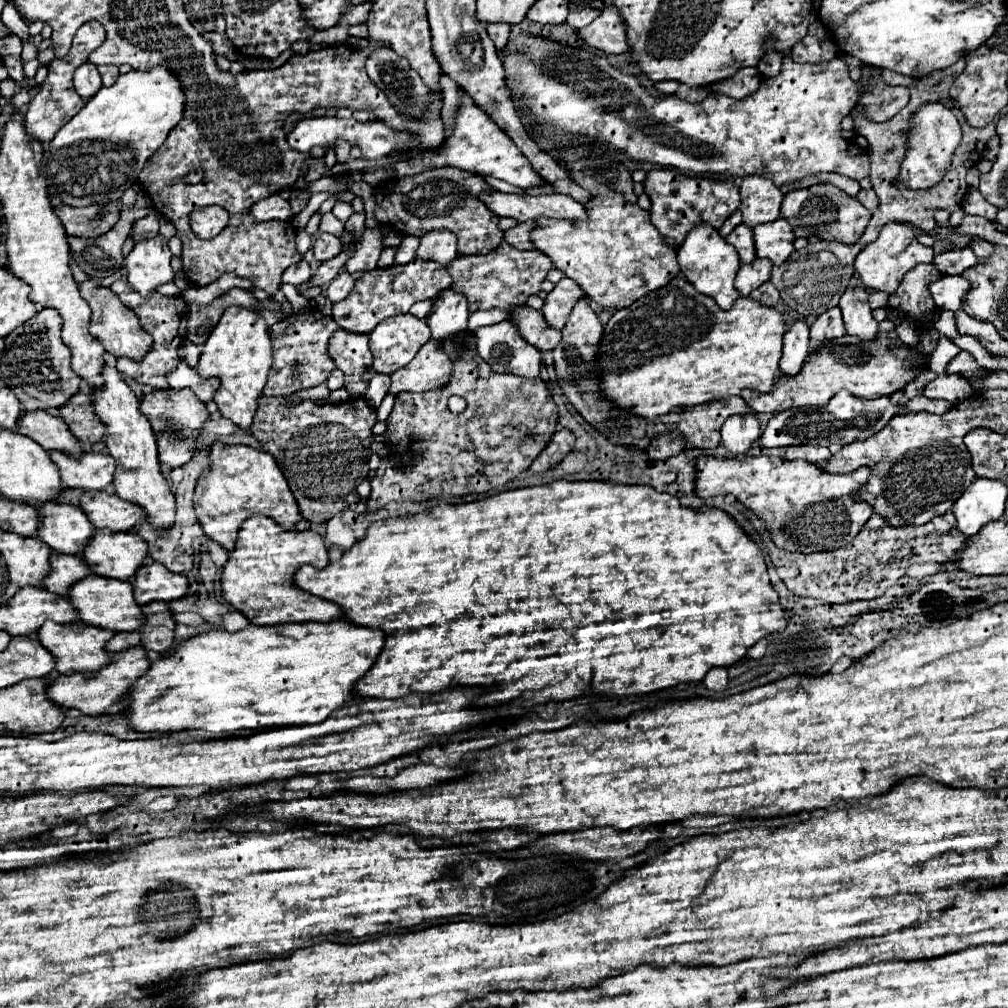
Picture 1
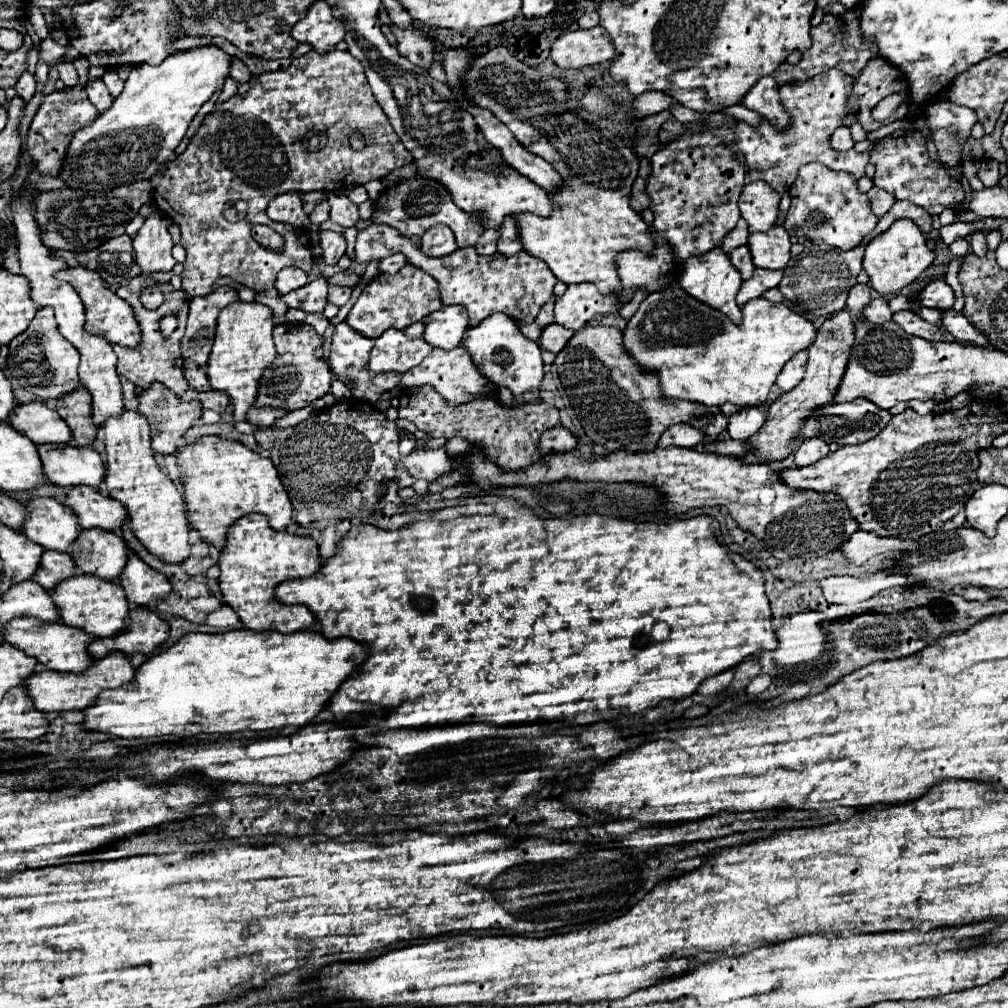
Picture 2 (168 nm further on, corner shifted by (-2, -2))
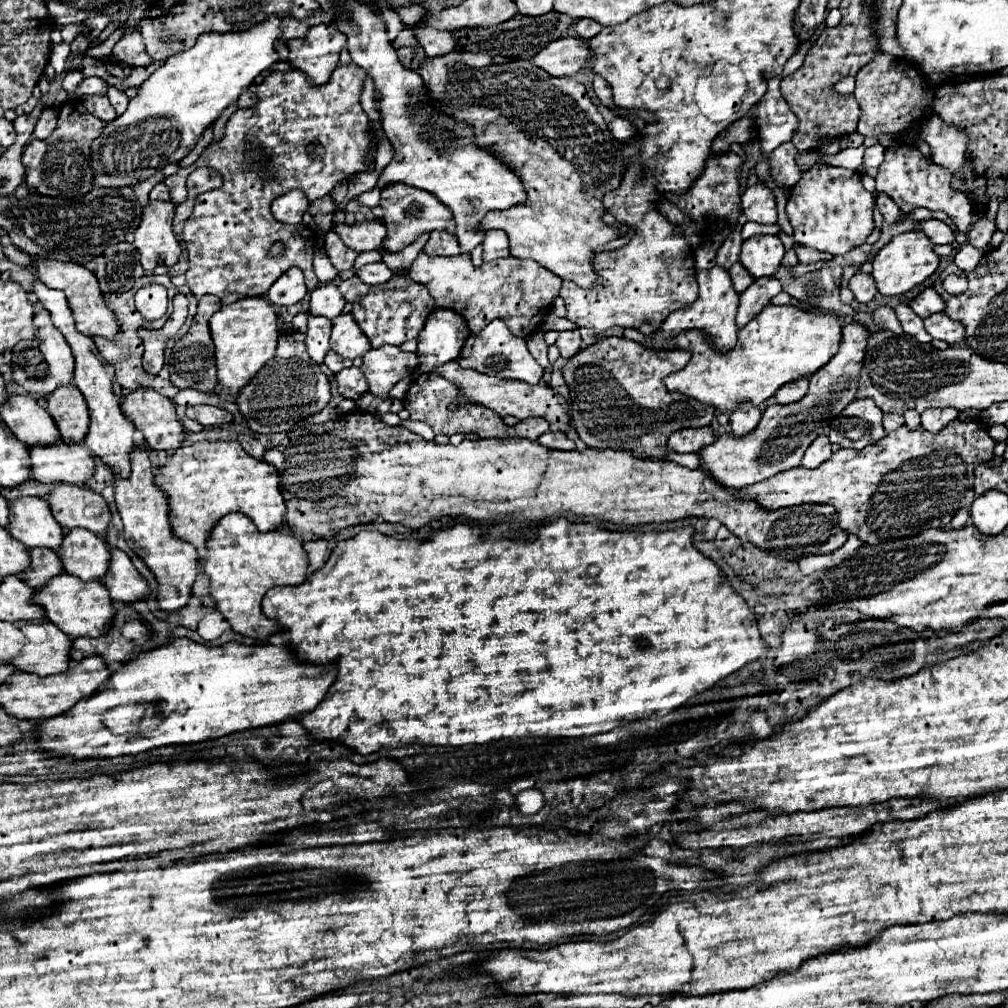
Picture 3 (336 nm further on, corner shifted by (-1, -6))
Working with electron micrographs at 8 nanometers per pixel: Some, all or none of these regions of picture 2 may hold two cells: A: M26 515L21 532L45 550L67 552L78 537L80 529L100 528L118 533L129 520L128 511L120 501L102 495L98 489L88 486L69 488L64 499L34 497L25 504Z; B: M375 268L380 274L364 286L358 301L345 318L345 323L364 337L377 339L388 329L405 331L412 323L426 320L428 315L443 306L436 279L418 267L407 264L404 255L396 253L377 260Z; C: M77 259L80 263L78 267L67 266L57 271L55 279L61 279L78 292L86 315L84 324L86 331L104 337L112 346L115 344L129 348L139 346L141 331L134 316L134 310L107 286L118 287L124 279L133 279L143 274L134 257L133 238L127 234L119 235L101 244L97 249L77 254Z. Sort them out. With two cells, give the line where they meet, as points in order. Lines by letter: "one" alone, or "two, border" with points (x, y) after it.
A: two, border (62, 499), (61, 501), (70, 509), (80, 528)
B: two, border (407, 264), (404, 264), (391, 274), (380, 272)
C: two, border (80, 265), (94, 270), (107, 284)

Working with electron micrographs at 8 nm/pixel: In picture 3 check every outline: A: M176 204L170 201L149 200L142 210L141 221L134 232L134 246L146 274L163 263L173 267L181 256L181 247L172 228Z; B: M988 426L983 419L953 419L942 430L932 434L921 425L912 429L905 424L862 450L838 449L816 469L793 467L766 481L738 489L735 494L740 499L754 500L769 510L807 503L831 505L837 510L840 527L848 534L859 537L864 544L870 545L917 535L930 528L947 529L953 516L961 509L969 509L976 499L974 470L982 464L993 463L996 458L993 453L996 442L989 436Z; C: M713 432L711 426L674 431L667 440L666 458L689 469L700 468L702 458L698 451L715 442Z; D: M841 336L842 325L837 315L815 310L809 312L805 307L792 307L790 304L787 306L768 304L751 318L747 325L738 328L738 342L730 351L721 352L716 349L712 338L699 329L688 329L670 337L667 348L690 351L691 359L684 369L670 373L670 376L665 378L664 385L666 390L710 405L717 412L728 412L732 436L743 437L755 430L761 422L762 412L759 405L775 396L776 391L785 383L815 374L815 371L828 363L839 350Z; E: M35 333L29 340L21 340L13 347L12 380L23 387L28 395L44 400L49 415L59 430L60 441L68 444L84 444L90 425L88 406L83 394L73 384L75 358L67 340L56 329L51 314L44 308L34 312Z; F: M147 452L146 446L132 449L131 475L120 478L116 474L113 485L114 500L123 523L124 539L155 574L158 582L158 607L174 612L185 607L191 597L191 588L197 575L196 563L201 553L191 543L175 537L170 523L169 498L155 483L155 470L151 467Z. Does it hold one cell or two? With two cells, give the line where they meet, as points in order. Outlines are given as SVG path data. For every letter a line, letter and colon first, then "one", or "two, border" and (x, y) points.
A: one
B: one
C: two, border (668, 451), (680, 453), (697, 452)
D: two, border (758, 406), (750, 401), (745, 401), (736, 410), (728, 412)
E: two, border (71, 382), (69, 381), (57, 387), (44, 400)
F: one

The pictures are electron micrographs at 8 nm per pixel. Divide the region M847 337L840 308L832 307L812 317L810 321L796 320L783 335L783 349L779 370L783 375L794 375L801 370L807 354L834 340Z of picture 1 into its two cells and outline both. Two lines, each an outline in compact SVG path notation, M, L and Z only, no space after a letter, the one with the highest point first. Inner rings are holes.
M832 307L821 315L812 317L809 321L809 329L811 350L824 346L829 341L842 340L847 337L843 315L838 307Z
M796 320L783 335L783 349L779 370L783 375L794 375L801 370L807 354L811 352L809 321Z

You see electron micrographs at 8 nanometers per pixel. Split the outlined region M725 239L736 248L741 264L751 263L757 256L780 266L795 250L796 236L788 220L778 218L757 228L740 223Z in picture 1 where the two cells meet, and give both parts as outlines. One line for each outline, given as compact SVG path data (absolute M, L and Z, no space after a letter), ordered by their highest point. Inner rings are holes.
M778 218L753 228L756 256L780 266L795 250L794 230L787 219Z
M740 223L725 239L736 248L741 264L751 263L756 259L753 228Z

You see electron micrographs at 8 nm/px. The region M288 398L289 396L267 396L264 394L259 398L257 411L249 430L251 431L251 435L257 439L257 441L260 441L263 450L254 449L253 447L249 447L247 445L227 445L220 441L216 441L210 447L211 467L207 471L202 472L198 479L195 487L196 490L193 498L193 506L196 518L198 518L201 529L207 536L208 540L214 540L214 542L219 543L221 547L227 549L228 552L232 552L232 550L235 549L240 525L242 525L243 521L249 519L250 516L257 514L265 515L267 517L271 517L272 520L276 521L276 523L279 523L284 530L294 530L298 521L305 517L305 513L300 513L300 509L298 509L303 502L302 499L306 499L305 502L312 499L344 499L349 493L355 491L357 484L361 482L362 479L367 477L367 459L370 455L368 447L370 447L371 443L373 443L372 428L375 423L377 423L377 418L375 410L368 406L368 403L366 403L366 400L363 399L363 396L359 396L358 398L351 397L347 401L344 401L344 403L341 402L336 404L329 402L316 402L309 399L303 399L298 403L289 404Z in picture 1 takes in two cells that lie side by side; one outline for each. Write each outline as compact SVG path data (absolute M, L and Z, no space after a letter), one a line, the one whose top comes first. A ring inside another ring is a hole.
M262 395L250 427L251 435L260 441L263 451L270 453L281 469L296 502L310 500L344 499L355 491L357 484L367 477L368 447L373 443L372 428L377 423L375 410L368 406L363 396L351 397L341 403L316 402L303 399L289 404L289 396Z
M220 441L213 443L210 451L211 467L199 477L193 498L196 518L208 540L214 540L228 552L232 552L236 546L240 525L250 516L260 514L271 517L284 530L294 530L298 521L305 517L305 513L300 513L298 509L301 503L296 502L286 478L270 453L247 445L227 445Z

